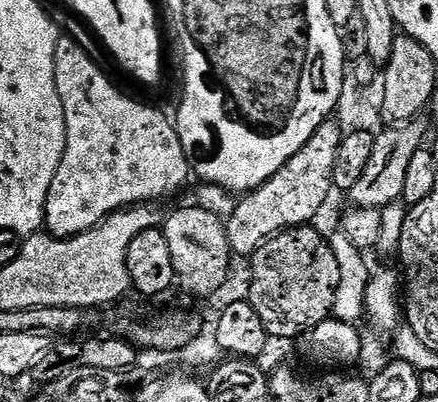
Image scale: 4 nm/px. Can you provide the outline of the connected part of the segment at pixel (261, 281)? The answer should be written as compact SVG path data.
M314 225L295 226L292 230L282 230L274 234L267 242L262 242L250 255L251 262L251 295L249 301L257 316L261 316L261 324L265 324L268 335L275 338L299 338L310 334L317 324L332 317L337 300L337 284L339 269L337 258L333 256L330 241L315 231Z

